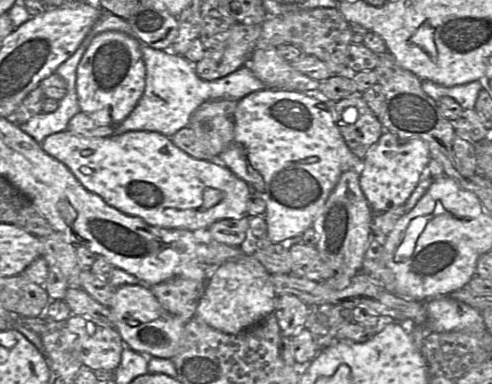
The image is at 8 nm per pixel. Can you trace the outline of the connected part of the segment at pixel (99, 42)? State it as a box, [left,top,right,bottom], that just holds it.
[76,31,145,126]

